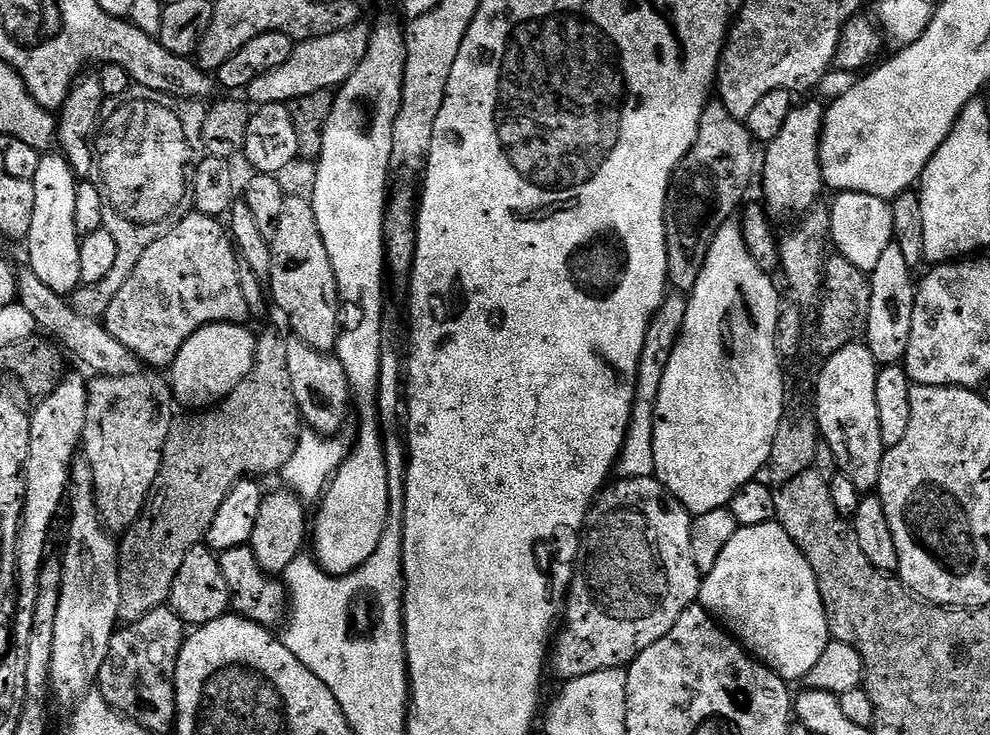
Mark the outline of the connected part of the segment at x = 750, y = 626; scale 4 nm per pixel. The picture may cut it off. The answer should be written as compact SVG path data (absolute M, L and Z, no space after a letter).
M778 522L759 524L749 528L737 527L734 538L730 538L730 542L726 542L726 550L722 550L722 554L718 554L718 562L714 562L714 570L707 572L703 579L701 579L698 603L700 607L705 608L712 617L719 621L731 635L735 636L760 663L765 664L770 671L778 673L782 679L789 682L795 682L795 680L797 682L803 681L804 676L810 674L810 669L818 662L822 650L826 650L830 639L826 610L824 609L822 598L818 594L818 582L814 578L814 574L808 571L806 558L800 555L799 550L792 543L790 534L786 534L786 530Z

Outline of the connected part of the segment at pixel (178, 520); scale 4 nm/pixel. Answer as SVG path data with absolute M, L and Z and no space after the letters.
M264 332L256 336L256 353L254 354L254 362L250 374L246 374L246 378L242 378L242 382L238 382L238 386L233 390L225 400L219 404L204 410L192 410L187 414L177 415L170 426L170 434L166 438L166 446L162 450L162 466L158 470L158 478L154 482L152 492L148 496L148 501L144 507L144 512L138 518L138 522L134 522L134 526L123 533L122 539L119 541L120 549L120 585L122 586L122 602L119 603L120 619L123 623L132 623L138 618L144 617L156 608L163 607L172 598L172 587L174 586L174 578L178 578L178 570L182 570L182 558L186 558L186 554L190 554L190 550L195 544L201 543L207 537L210 530L210 522L214 522L214 514L218 514L218 506L222 506L222 502L226 502L226 494L234 487L238 481L245 478L265 478L271 472L279 473L286 466L286 462L290 462L290 458L294 454L294 450L298 446L302 435L302 421L300 418L300 407L294 398L294 386L292 385L292 375L286 362L286 346L288 340L280 332Z

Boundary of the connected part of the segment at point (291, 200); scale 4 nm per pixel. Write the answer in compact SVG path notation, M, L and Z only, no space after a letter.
M289 194L286 210L278 221L278 234L272 245L272 275L270 300L284 311L295 335L319 352L332 352L340 334L340 295L334 278L334 266L330 266L330 254L326 254L326 242L322 242L322 230L318 230L318 218L314 218L312 201L307 195Z

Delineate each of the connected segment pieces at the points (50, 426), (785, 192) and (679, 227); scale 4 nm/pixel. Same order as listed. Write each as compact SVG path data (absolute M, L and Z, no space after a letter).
M69 371L48 397L31 409L30 454L26 458L26 502L20 515L20 537L16 540L16 559L43 561L48 555L48 539L52 536L52 523L70 492L72 465L84 443L88 380Z
M808 98L805 104L797 103L792 109L790 118L786 118L782 131L779 132L778 138L774 138L763 149L762 152L762 176L764 172L764 197L763 203L766 205L769 213L773 217L792 216L799 218L811 208L817 207L820 191L825 191L824 175L820 165L820 135L824 129L824 116L826 108L819 99Z
M709 102L704 107L702 122L698 126L698 138L694 138L694 146L684 155L672 176L672 183L668 185L668 197L664 207L668 283L677 293L691 294L694 290L698 282L698 274L702 274L702 266L706 266L706 258L710 254L710 242L714 242L714 234L718 234L718 230L722 230L726 221L733 219L741 211L745 203L744 195L752 184L752 175L755 172L757 175L758 144L753 140L747 123L734 118L734 114L730 114L730 110L726 110L724 104Z

